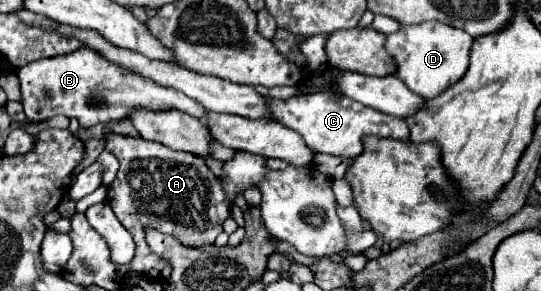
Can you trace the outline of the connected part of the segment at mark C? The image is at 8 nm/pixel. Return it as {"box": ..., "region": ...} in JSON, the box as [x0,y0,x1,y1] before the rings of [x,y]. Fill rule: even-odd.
{"box":[269,91,409,159],"region":[[[319,91],[307,97],[299,95],[287,101],[281,101],[281,99],[269,99],[269,101],[271,101],[271,113],[275,113],[275,119],[285,127],[297,131],[305,139],[305,143],[319,153],[355,159],[363,153],[363,139],[367,135],[409,141],[409,127],[403,119],[391,117],[387,113],[377,113],[375,109],[361,105],[357,101],[351,101],[349,97],[335,97],[333,93]]]}

